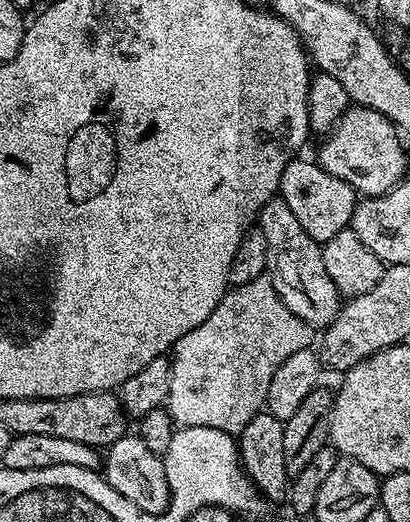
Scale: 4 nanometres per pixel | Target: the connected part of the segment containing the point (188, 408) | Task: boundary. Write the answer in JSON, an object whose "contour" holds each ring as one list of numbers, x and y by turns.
{"contour":[[261,276,241,286,232,286,221,300,194,328,194,332,186,332,182,340,172,345,170,351,170,392,166,409,169,417,177,427,197,426,198,428,216,428,233,436,240,435,254,420,254,416,265,409,270,380,274,380,274,372,278,372,282,360,294,356,294,352,307,350,313,345,314,330,296,316,276,295,271,278]]}

